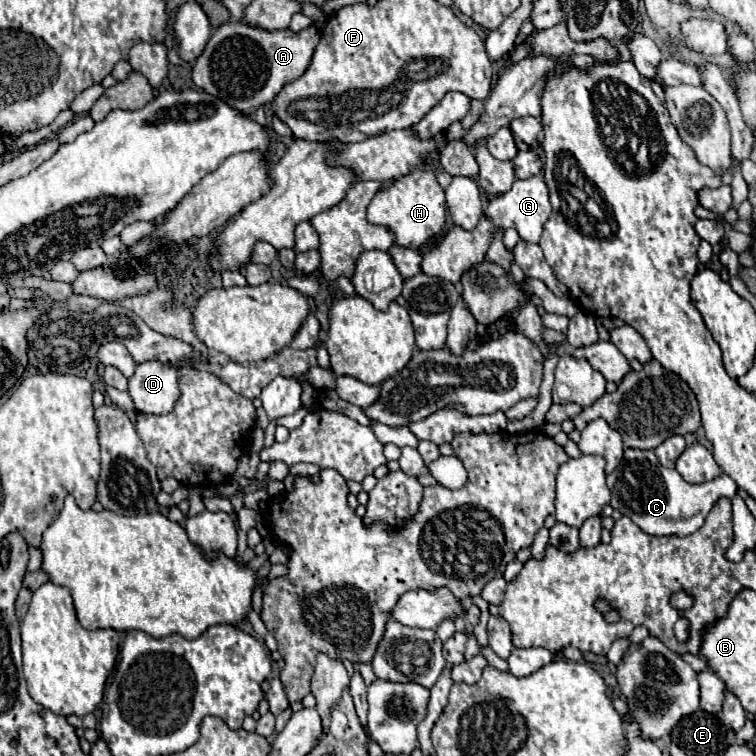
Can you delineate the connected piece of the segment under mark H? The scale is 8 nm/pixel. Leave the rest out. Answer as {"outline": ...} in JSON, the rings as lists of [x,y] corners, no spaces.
{"outline":[[[415,168],[403,178],[391,180],[387,190],[375,194],[367,208],[367,220],[371,224],[385,224],[395,234],[395,244],[421,250],[435,238],[445,224],[445,192],[439,186],[435,174],[427,168]]]}

